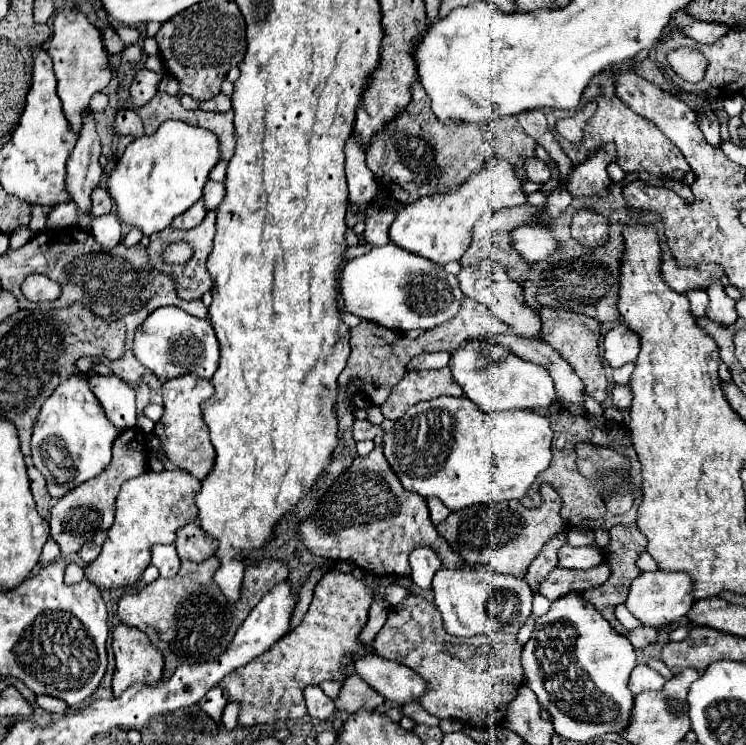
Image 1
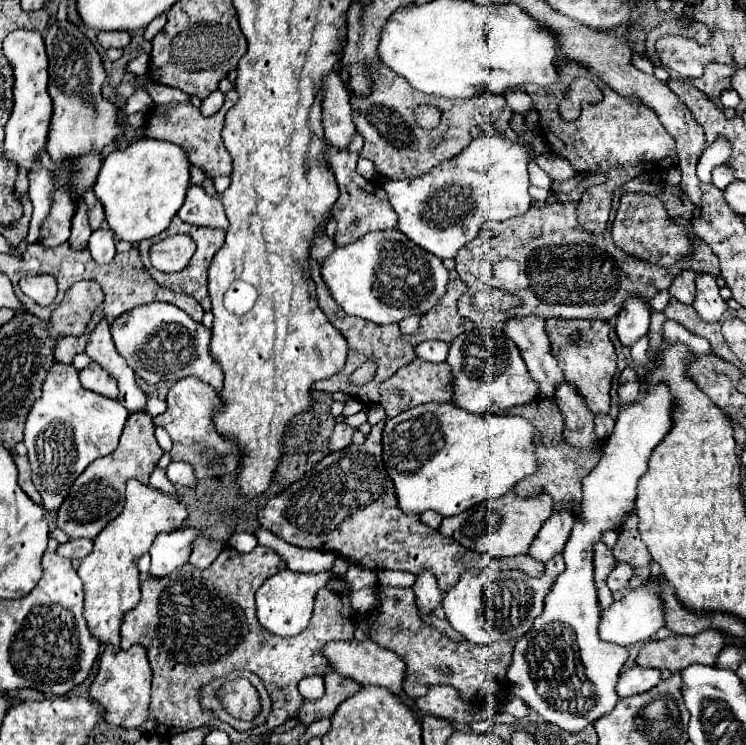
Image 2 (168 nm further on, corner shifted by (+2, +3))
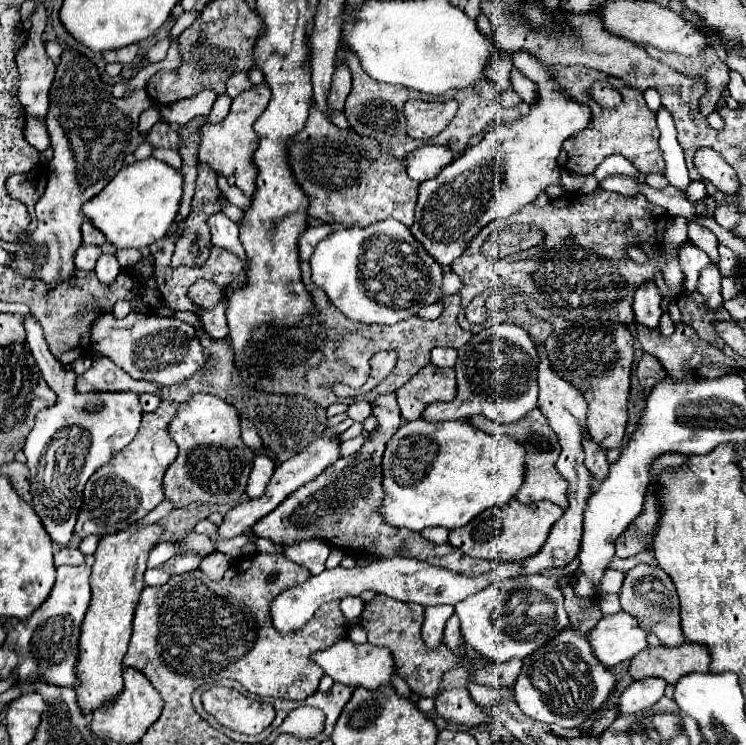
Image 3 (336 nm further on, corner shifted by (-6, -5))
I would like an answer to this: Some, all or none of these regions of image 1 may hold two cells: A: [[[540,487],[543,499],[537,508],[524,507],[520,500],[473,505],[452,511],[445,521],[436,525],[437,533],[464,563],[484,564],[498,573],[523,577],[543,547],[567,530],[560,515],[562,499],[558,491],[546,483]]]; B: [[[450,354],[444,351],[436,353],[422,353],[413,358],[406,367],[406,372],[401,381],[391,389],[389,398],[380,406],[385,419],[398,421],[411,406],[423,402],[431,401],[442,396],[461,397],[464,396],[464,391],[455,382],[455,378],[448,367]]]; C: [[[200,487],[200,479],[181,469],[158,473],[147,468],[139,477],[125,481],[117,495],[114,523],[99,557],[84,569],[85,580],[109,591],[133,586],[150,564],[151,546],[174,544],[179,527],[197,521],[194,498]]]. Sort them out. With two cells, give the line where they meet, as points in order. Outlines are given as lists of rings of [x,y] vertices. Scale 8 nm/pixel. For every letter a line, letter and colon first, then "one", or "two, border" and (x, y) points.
A: one
B: two, border (447, 366), (415, 369), (406, 372)
C: one

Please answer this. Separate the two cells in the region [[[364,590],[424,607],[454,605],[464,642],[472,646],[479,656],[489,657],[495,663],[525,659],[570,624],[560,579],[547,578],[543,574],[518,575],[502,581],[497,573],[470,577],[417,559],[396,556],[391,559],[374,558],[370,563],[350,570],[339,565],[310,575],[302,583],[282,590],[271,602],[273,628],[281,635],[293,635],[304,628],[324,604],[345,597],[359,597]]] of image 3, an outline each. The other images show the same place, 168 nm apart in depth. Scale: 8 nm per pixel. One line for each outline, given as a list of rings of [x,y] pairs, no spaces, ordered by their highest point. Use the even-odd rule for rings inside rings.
[[[396,556],[391,559],[376,559],[366,565],[357,565],[350,570],[339,565],[336,568],[326,569],[317,575],[310,575],[307,580],[293,587],[282,590],[271,602],[271,621],[273,628],[281,635],[293,635],[312,620],[317,610],[324,604],[334,600],[342,600],[345,597],[359,597],[364,590],[373,590],[378,594],[390,596],[394,600],[406,603],[431,605],[454,605],[485,588],[486,585],[498,582],[497,573],[478,575],[474,577],[464,576],[451,572],[446,568],[431,566],[420,560]]]
[[[543,574],[498,580],[454,604],[464,642],[495,663],[525,659],[570,624],[560,579]]]

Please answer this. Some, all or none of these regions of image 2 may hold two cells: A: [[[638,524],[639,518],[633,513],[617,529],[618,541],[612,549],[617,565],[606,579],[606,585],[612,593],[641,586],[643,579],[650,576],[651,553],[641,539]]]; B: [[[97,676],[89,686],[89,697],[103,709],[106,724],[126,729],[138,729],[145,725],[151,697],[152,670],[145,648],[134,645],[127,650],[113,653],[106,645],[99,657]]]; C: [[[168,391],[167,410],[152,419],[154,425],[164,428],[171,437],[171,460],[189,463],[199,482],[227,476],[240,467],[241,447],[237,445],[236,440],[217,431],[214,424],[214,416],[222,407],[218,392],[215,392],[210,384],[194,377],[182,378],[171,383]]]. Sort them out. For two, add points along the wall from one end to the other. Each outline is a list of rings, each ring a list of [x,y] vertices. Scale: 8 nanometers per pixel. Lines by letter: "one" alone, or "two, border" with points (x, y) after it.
A: two, border (617, 563), (627, 562), (633, 569), (636, 575), (629, 582), (631, 586)
B: one
C: one

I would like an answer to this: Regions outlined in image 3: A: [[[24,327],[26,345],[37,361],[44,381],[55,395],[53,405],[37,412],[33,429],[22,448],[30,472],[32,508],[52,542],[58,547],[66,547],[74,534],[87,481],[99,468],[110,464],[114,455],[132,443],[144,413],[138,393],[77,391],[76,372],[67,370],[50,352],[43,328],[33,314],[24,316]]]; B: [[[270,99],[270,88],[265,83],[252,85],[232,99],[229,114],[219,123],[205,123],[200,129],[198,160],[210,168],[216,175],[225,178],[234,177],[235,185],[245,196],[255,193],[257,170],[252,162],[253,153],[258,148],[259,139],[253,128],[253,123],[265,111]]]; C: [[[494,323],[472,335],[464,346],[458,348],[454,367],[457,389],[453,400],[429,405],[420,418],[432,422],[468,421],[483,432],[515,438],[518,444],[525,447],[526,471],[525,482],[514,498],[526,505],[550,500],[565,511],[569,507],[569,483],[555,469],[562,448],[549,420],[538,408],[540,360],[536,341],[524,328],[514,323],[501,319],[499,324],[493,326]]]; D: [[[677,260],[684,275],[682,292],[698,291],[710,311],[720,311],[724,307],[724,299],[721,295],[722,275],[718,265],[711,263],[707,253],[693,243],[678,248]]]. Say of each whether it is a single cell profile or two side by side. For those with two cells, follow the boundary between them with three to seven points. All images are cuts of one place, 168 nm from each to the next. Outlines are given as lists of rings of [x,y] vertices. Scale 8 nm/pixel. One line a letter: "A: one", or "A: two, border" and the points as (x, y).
A: one
B: one
C: two, border (537, 407), (531, 409), (516, 421), (500, 423), (478, 414), (473, 415), (468, 421)
D: two, border (710, 263), (699, 273), (696, 283), (697, 290)

